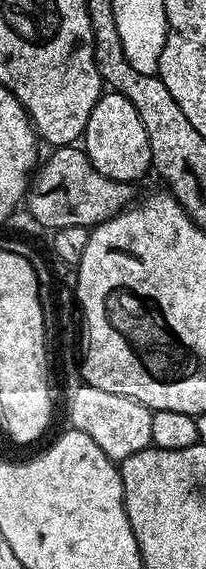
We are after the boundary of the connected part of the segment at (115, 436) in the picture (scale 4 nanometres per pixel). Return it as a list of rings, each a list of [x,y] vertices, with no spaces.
[[[82,383],[66,399],[66,415],[70,418],[69,426],[80,433],[88,433],[100,449],[109,459],[121,461],[132,457],[132,453],[140,453],[152,444],[152,417],[154,412],[149,407],[145,407],[140,401],[132,397],[120,397],[120,393],[108,393],[105,389],[92,389],[92,385]]]

